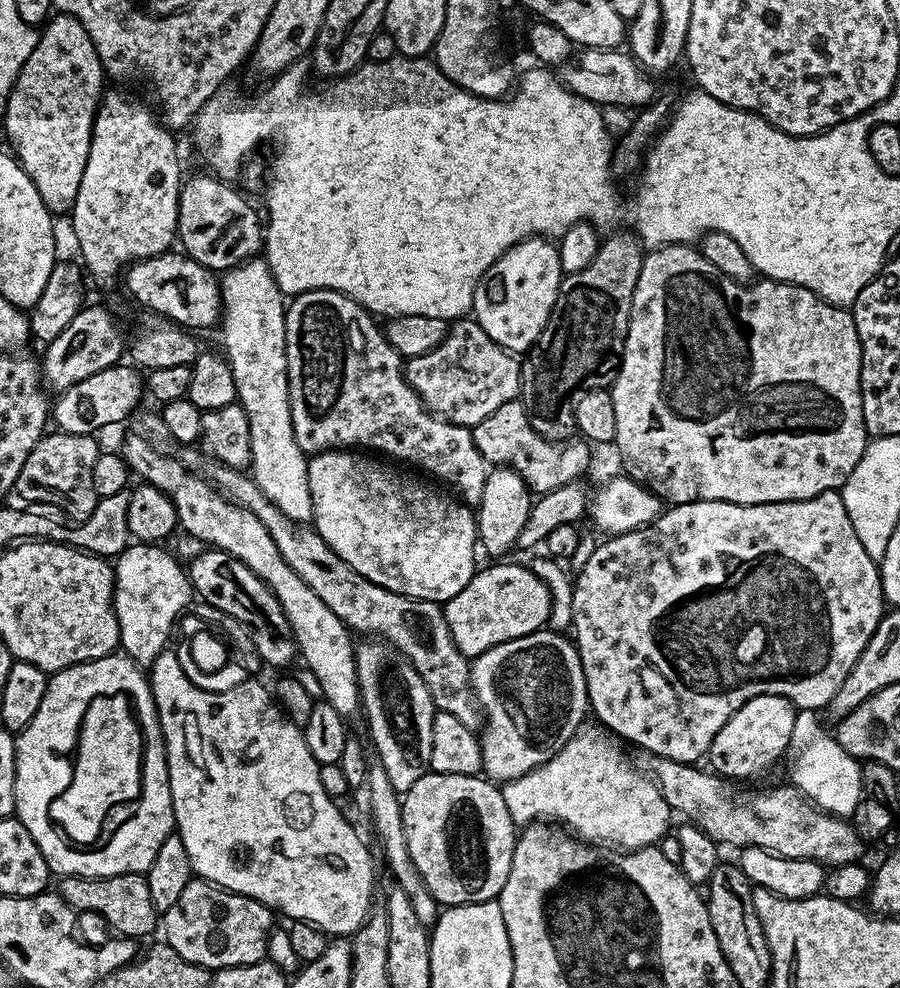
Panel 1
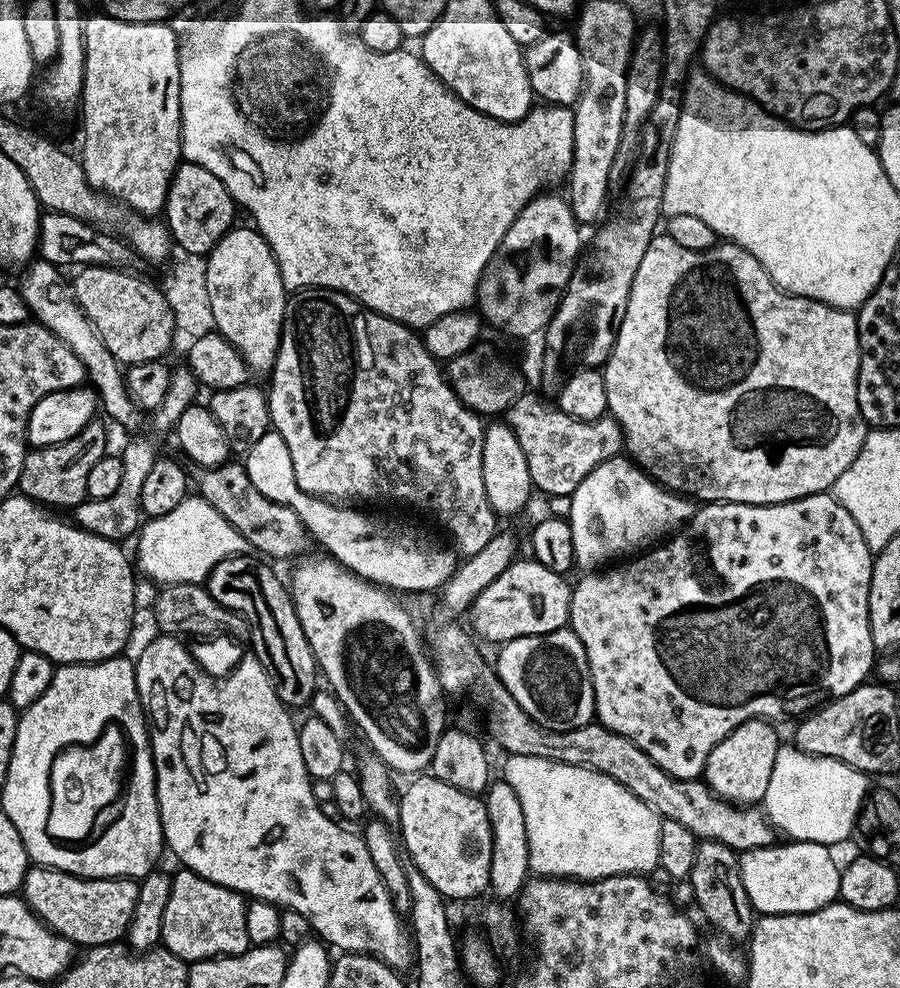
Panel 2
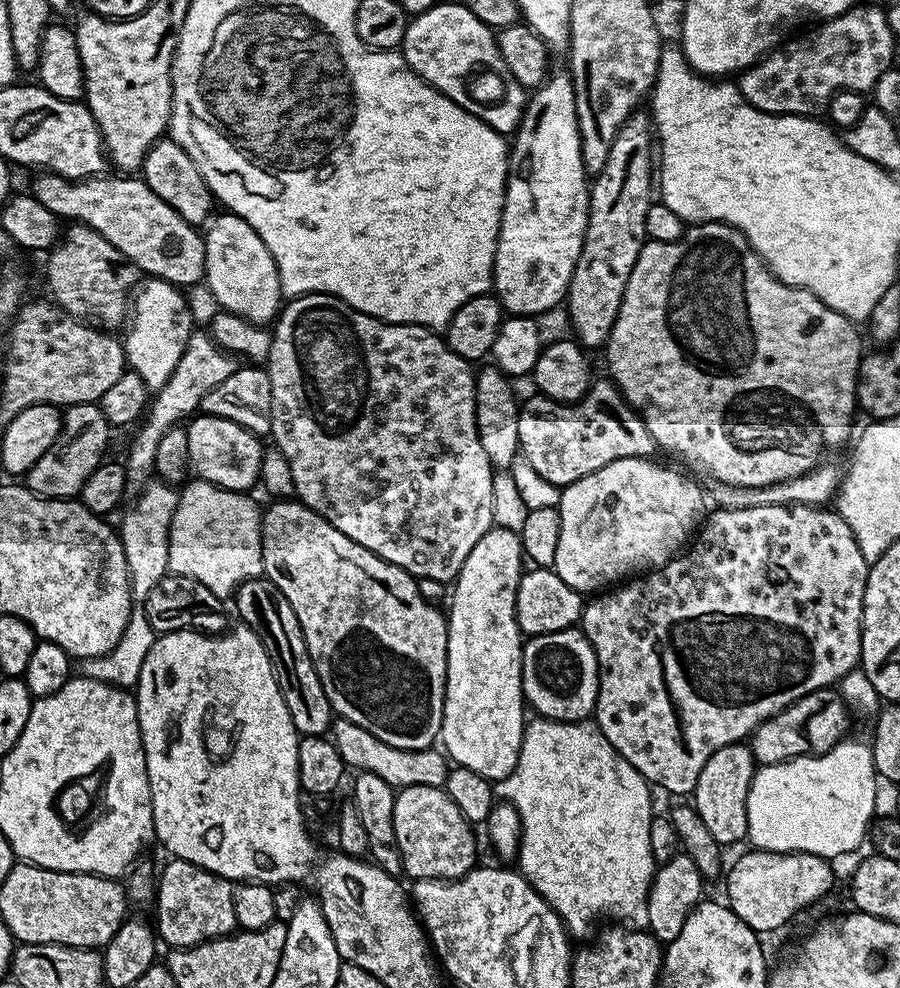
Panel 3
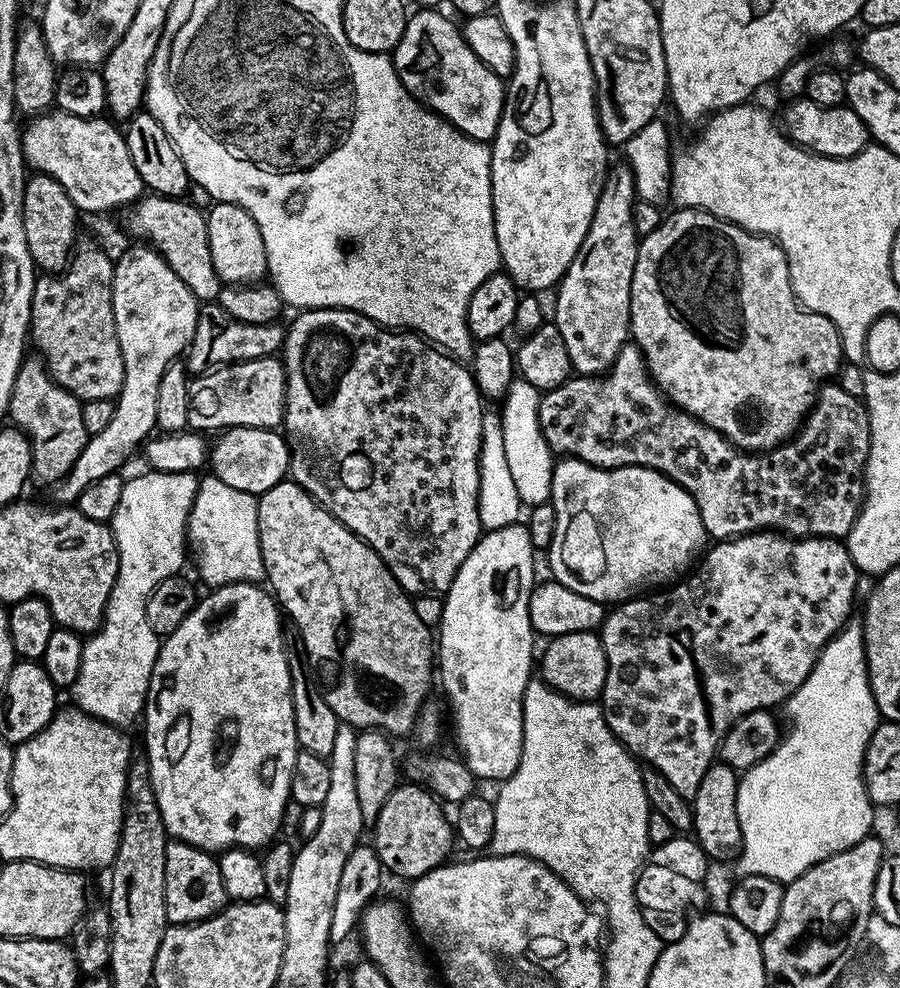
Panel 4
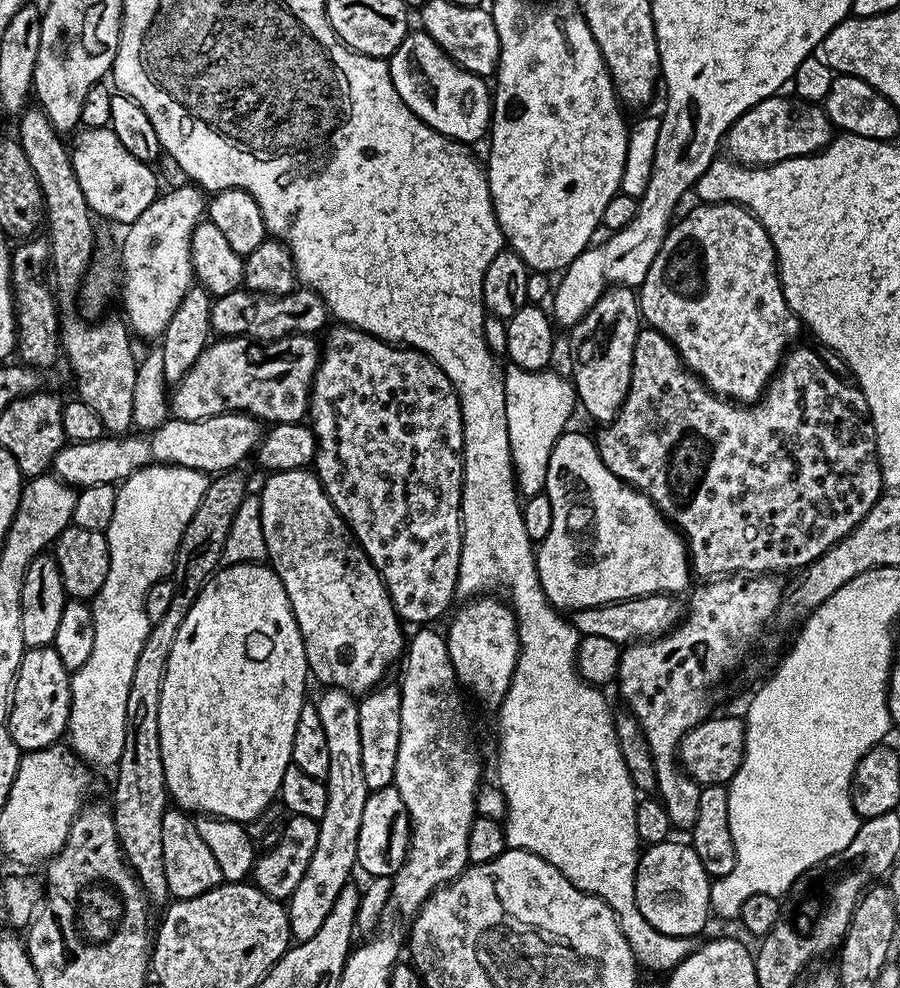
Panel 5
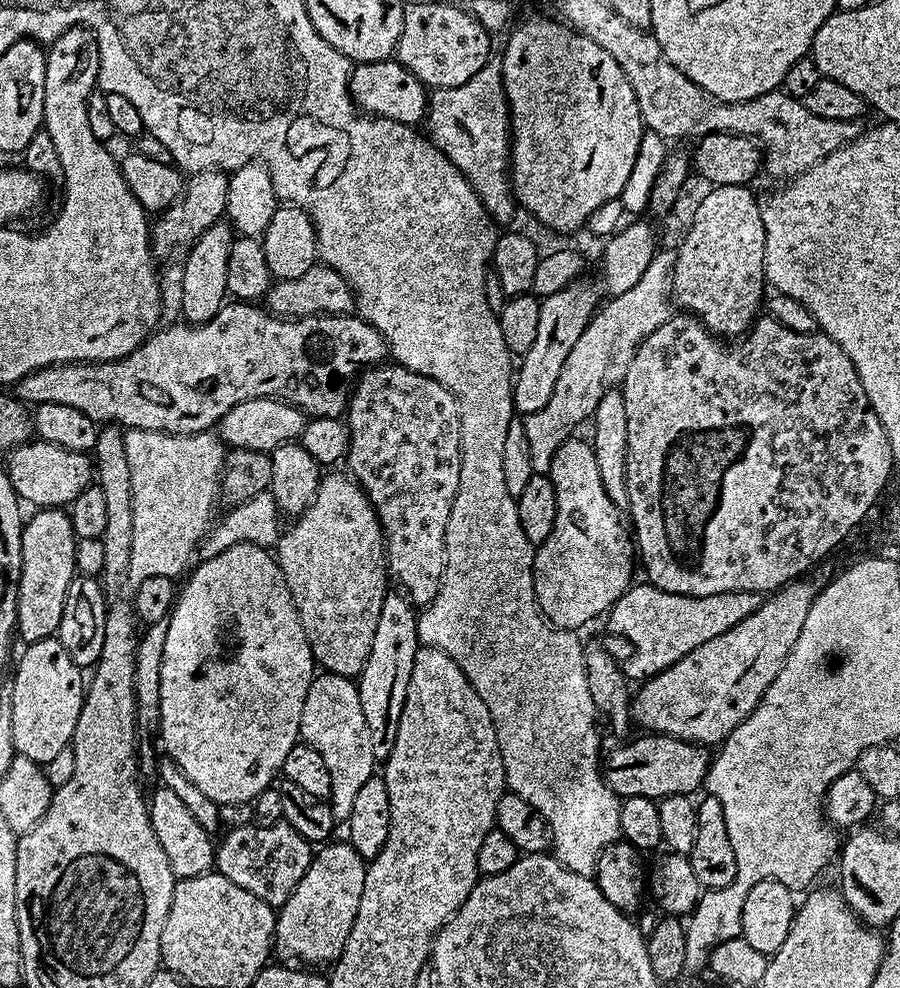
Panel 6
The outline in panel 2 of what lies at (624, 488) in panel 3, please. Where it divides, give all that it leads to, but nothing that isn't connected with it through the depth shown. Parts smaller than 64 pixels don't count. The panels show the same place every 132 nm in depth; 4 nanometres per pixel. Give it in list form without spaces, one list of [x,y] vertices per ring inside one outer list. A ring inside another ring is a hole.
[[[623,455],[613,456],[590,470],[590,474],[586,474],[586,478],[582,478],[582,482],[572,492],[570,503],[572,505],[566,511],[566,519],[574,534],[572,558],[577,569],[584,568],[580,570],[599,569],[609,562],[619,561],[635,553],[637,549],[644,550],[663,541],[683,528],[691,520],[694,511],[693,501],[689,497],[681,496],[679,492],[669,492],[667,488],[656,483],[644,469],[636,467],[631,459]]]

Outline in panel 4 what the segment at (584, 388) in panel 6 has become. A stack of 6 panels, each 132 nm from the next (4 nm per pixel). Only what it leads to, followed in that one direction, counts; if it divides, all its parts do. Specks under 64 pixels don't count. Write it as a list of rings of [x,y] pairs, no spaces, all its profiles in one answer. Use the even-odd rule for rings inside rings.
[[[519,378],[513,379],[512,385],[504,395],[502,407],[504,412],[499,413],[502,422],[502,439],[506,445],[506,463],[510,465],[510,475],[514,478],[514,487],[518,490],[518,498],[521,505],[535,506],[549,503],[552,499],[552,470],[554,467],[554,454],[542,434],[542,426],[538,422],[538,406],[540,405],[541,393],[530,382]]]

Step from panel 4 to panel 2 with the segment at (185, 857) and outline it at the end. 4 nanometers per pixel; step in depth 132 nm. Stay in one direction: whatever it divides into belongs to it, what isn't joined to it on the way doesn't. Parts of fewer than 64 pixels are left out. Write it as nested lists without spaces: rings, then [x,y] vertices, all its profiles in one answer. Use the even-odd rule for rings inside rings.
[[[181,867],[180,873],[172,876],[170,899],[166,902],[166,914],[162,914],[163,947],[169,948],[178,958],[185,962],[197,960],[214,960],[222,956],[237,956],[248,951],[250,945],[246,934],[246,906],[248,900],[243,892],[235,892],[221,884],[210,882],[198,873]]]

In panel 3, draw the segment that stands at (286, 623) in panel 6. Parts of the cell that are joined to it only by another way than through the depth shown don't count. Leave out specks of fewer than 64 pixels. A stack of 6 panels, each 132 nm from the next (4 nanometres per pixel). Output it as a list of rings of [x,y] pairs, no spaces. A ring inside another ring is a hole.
[[[243,622],[237,625],[237,628],[230,629],[225,636],[207,636],[206,633],[194,632],[195,630],[157,635],[154,646],[150,646],[150,654],[146,654],[146,662],[142,662],[142,674],[136,683],[134,695],[152,795],[152,831],[155,839],[161,840],[165,850],[172,852],[168,854],[177,860],[185,860],[233,882],[288,886],[293,883],[291,880],[306,879],[316,864],[316,844],[312,841],[307,826],[304,825],[304,812],[300,809],[302,799],[298,778],[300,736],[290,718],[290,710],[282,698],[282,690],[276,681],[276,671],[272,669],[272,663],[266,654],[266,646],[262,646],[253,628],[249,628]]]

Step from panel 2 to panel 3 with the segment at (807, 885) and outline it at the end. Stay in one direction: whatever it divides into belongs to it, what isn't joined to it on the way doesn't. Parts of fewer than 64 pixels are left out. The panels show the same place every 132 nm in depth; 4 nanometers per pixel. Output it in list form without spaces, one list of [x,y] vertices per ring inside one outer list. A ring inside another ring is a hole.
[[[748,850],[745,856],[740,856],[727,869],[728,897],[726,903],[746,926],[750,926],[757,934],[776,932],[783,924],[788,924],[803,908],[811,906],[815,900],[820,900],[832,888],[832,868],[825,857],[805,852],[761,852]]]

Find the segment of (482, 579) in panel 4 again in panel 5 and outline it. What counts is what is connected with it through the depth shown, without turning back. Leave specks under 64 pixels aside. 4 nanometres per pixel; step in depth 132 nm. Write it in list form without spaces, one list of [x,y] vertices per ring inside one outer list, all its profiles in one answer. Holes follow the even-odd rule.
[[[480,596],[467,601],[446,630],[451,662],[457,680],[463,687],[472,688],[479,698],[492,706],[504,700],[516,669],[520,639],[517,636],[516,617],[511,607],[494,596]]]

